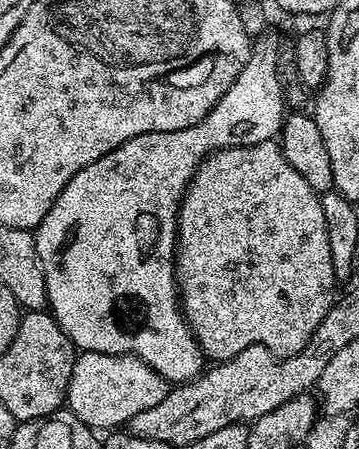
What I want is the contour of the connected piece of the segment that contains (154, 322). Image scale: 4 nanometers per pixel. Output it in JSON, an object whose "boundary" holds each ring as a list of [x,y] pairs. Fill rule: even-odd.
{"boundary":[[[265,33],[257,35],[252,39],[252,52],[248,58],[248,64],[244,66],[244,74],[238,76],[234,85],[226,89],[226,93],[214,105],[212,114],[206,116],[203,123],[195,123],[186,129],[174,129],[173,131],[151,131],[144,133],[140,137],[130,137],[123,147],[114,149],[106,153],[106,157],[98,157],[86,169],[74,173],[62,189],[62,193],[54,201],[50,213],[40,222],[40,226],[35,228],[36,252],[40,258],[40,266],[44,268],[44,288],[48,294],[47,306],[51,314],[56,316],[58,325],[70,337],[70,341],[80,351],[93,351],[94,353],[110,353],[111,355],[133,355],[142,360],[146,365],[150,365],[163,379],[168,380],[169,384],[179,385],[187,383],[201,374],[202,368],[206,363],[206,356],[200,350],[200,342],[192,335],[188,328],[188,322],[184,319],[184,312],[180,305],[180,297],[176,286],[176,265],[174,256],[176,253],[176,216],[180,213],[180,203],[184,200],[184,195],[188,191],[190,181],[196,175],[206,156],[213,151],[221,151],[227,147],[249,147],[275,140],[280,134],[281,124],[286,118],[286,106],[283,99],[281,85],[276,83],[278,51],[282,42],[281,36]]]}

